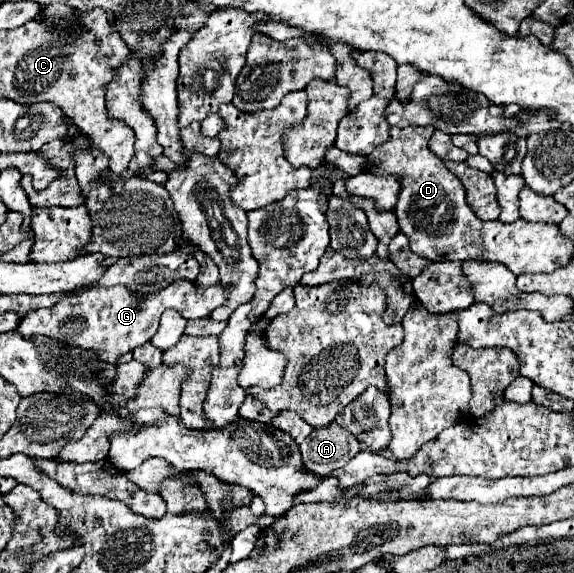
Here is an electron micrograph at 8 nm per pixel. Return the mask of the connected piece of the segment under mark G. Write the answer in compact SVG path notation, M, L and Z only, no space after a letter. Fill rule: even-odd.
M184 278L174 280L166 288L152 294L138 294L120 284L110 288L90 286L86 290L62 296L62 300L52 308L38 308L32 314L26 314L18 324L18 332L26 340L32 340L36 336L48 336L52 340L62 342L64 346L94 350L100 356L100 360L114 364L124 352L130 352L136 346L146 344L156 334L158 322L164 310L174 308L186 320L208 318L212 310L226 304L230 290L232 290L232 284L198 286L196 282L184 280Z

